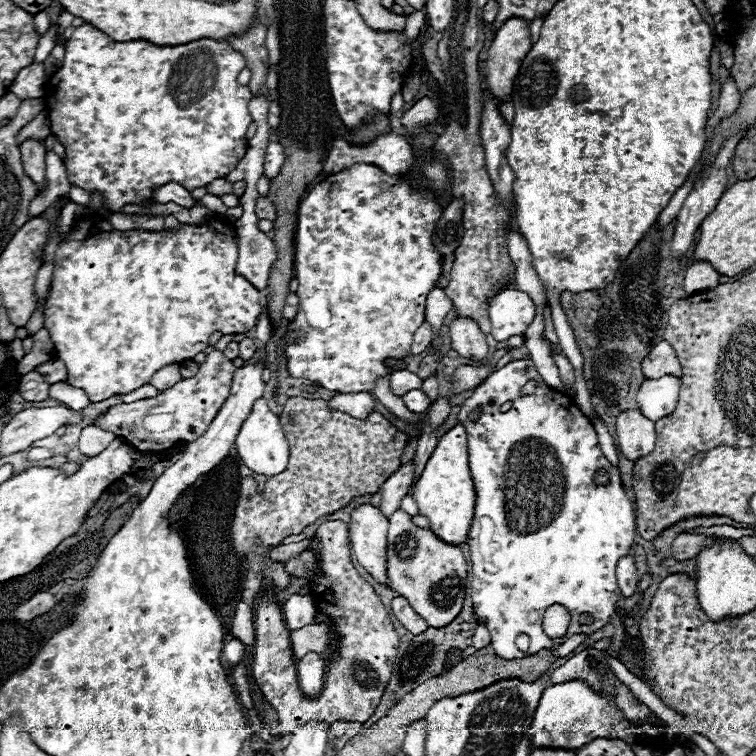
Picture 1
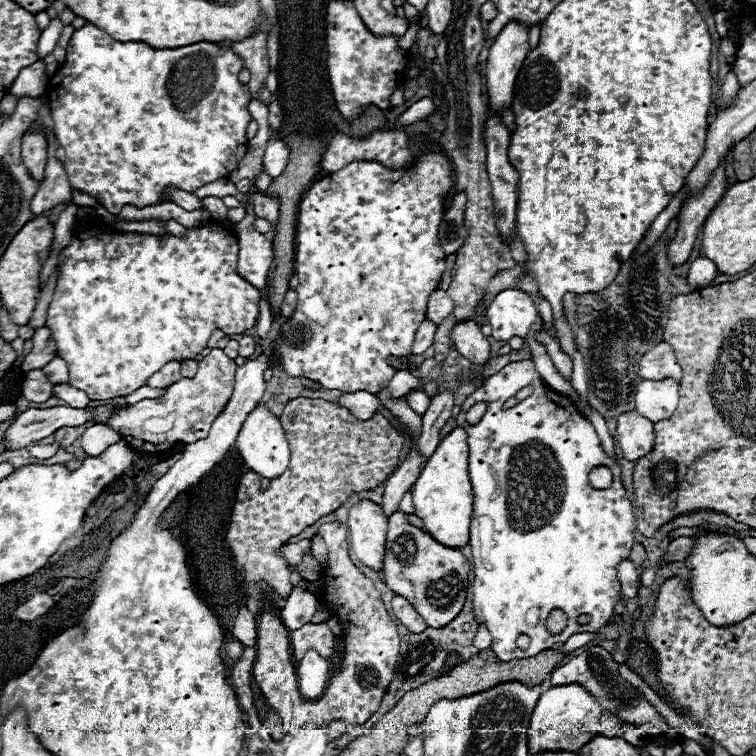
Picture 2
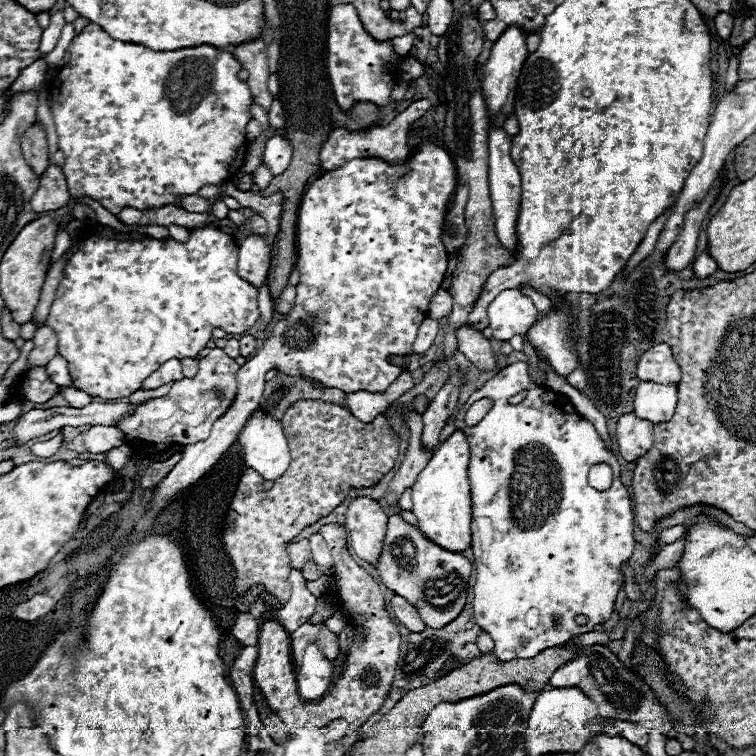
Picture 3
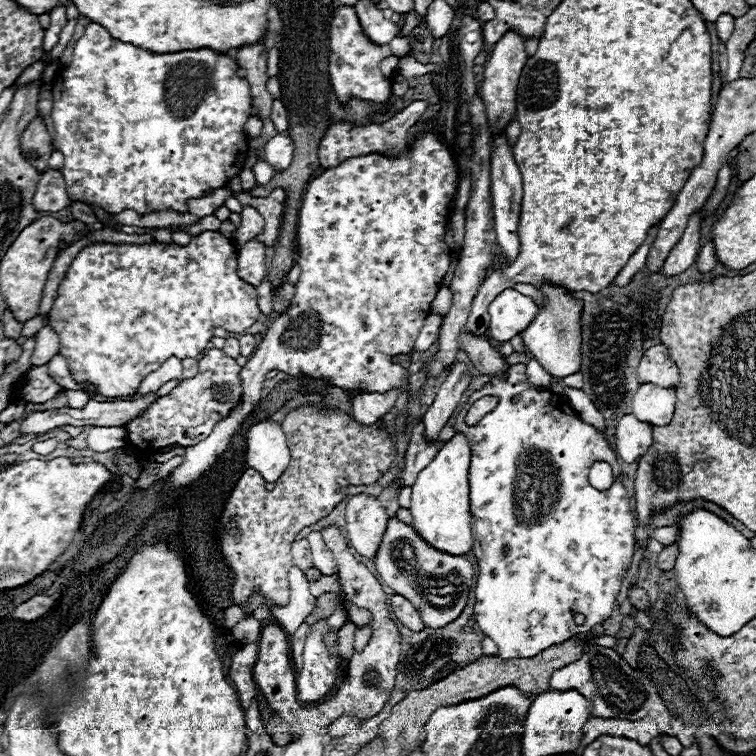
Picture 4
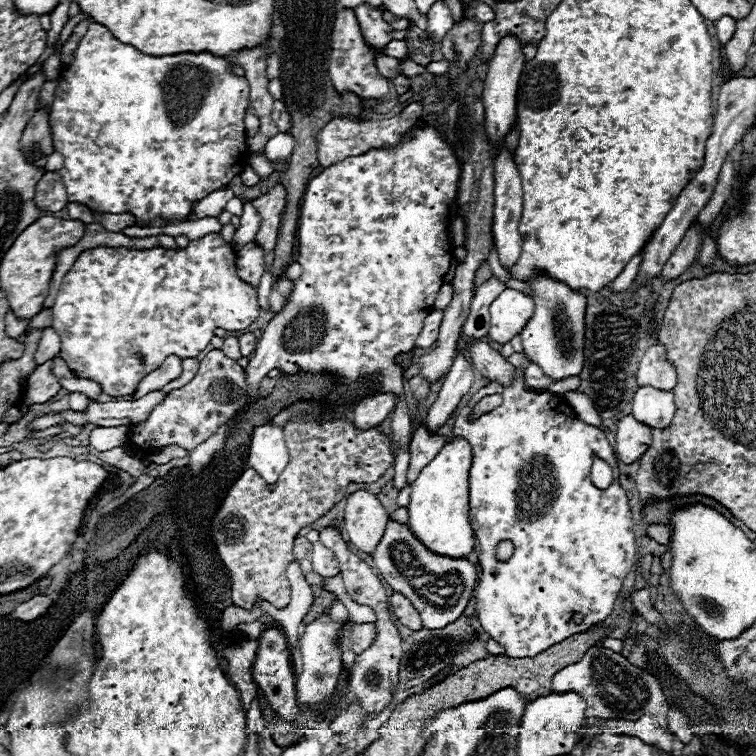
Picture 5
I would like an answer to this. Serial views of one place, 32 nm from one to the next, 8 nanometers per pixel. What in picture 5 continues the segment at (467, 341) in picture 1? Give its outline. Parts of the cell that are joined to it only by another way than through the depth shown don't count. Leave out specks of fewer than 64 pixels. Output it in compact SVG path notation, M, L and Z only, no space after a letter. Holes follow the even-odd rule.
M476 340L470 348L468 348L474 368L488 378L490 382L500 382L502 386L510 386L514 380L514 372L516 368L500 356L500 352L496 352L494 348L490 348L490 344L486 340Z

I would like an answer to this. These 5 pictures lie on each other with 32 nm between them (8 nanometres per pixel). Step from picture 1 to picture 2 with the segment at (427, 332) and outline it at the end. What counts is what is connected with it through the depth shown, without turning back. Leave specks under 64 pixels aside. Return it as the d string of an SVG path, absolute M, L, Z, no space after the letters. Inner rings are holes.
M424 320L416 332L414 344L412 344L412 354L422 354L426 352L432 344L434 344L434 336L436 336L436 324L430 320Z

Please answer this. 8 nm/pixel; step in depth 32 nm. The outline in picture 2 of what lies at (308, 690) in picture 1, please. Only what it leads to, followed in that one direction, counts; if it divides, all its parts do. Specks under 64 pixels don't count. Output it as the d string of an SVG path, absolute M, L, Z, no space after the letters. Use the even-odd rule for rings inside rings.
M310 648L298 664L298 688L302 698L320 698L330 680L330 660Z

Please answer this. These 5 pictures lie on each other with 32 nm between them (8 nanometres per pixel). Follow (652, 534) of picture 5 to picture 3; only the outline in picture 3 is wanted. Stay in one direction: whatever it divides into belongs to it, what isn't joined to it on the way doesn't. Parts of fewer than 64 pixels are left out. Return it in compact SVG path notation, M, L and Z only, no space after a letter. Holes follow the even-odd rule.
M683 525L666 529L660 534L660 542L670 544L683 538L687 534L687 531L687 528L685 528Z

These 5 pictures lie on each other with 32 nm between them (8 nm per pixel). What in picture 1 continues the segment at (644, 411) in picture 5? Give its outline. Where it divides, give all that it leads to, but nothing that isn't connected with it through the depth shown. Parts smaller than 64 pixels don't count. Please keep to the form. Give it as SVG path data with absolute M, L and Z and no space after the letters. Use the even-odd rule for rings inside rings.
M664 376L658 380L644 380L638 388L638 410L652 422L674 412L678 404L682 382L674 376Z

